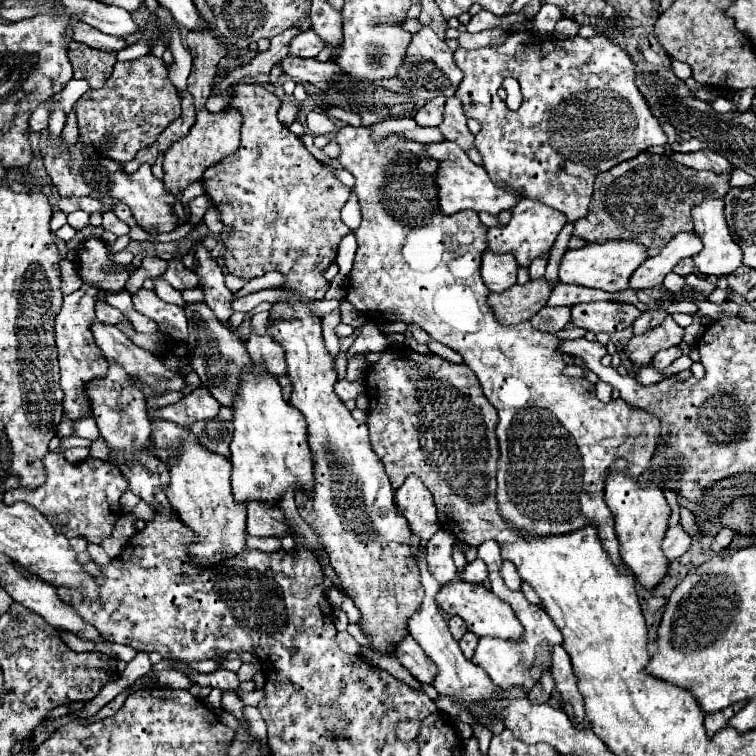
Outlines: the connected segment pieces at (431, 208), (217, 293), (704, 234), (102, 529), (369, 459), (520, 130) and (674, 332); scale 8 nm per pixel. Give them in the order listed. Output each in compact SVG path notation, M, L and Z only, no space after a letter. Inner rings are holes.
M345 125L335 133L339 143L339 165L355 177L353 193L359 199L363 221L351 231L357 239L357 253L351 273L347 275L347 301L369 317L373 323L405 321L415 323L435 341L457 351L465 365L477 375L485 397L499 413L499 471L497 471L497 501L501 515L521 529L521 533L569 533L581 525L597 525L601 541L619 561L613 515L603 501L603 481L609 465L617 457L629 457L633 477L651 471L651 457L659 441L661 423L643 409L627 405L623 399L601 403L595 395L595 385L585 377L565 377L565 353L561 353L559 337L541 333L529 321L519 325L503 325L497 321L487 303L489 287L481 279L481 255L487 249L487 227L473 211L443 215L437 195L437 159L427 157L425 145L409 141L403 135L389 133L383 139L373 139L373 125Z
M197 241L195 243L195 275L199 277L201 291L205 295L205 303L215 313L217 319L221 319L223 325L227 325L233 309L231 309L231 291L225 285L225 273L219 267L219 263L211 257L211 251Z
M705 197L701 203L693 205L691 209L691 217L693 217L693 225L697 235L703 241L703 251L697 253L697 257L693 259L697 269L705 275L731 275L739 265L741 265L741 247L731 239L731 233L727 229L725 223L725 203L723 197Z
M47 453L43 459L45 467L45 483L37 489L11 489L5 491L3 501L11 505L13 501L25 501L45 513L61 533L67 533L67 537L83 537L89 543L101 543L103 537L109 537L113 533L113 527L117 519L121 517L121 505L119 497L129 489L125 477L119 473L119 469L109 463L95 457L87 457L79 463L69 463L61 453Z
M297 301L289 303L293 305L293 309L297 309L297 317L293 321L277 321L277 325L273 325L273 337L277 337L285 345L287 375L293 385L289 403L297 407L307 419L307 441L313 455L315 475L313 489L297 489L295 501L301 517L309 521L309 525L321 537L331 565L341 577L341 585L345 585L347 593L353 597L355 607L361 611L361 627L373 635L373 647L389 653L389 641L393 641L393 633L397 633L397 629L405 629L405 617L409 617L409 613L415 613L417 605L421 605L421 581L417 581L417 569L413 569L413 565L409 567L409 553L417 549L421 539L413 535L407 519L397 511L395 491L389 483L381 459L371 449L367 425L355 421L351 417L351 411L339 401L333 391L333 385L337 381L335 363L323 345L319 319L309 311L307 305Z
M511 31L505 43L497 47L473 51L459 47L453 59L463 71L463 81L455 95L461 99L465 115L481 123L481 131L475 135L475 147L483 157L487 175L503 189L523 189L523 195L563 211L569 221L585 217L597 173L639 155L647 147L667 145L667 135L659 119L651 113L647 99L635 85L637 71L631 55L607 35L557 39L529 31ZM505 77L513 77L521 85L523 103L517 111L511 111L497 95Z
M667 315L661 325L649 329L643 335L635 335L627 345L627 353L633 363L645 365L653 359L657 351L679 345L681 341L683 341L683 327L679 327L675 319Z

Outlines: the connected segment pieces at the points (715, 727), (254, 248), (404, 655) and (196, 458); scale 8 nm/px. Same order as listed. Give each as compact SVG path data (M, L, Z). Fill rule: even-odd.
M743 703L731 705L731 707L727 707L727 709L723 709L723 711L717 711L717 713L711 713L711 715L705 715L705 729L707 729L707 733L713 735L713 733L717 733L719 729L723 729L723 727L727 725L727 719L729 719L731 715L735 715L741 705L743 705Z
M241 83L229 89L233 93L231 105L241 111L243 127L241 127L241 145L233 155L227 155L219 163L211 165L203 173L203 185L217 211L221 213L221 221L225 231L221 235L225 243L225 265L233 275L253 279L265 275L269 271L279 271L287 277L287 289L299 291L299 295L309 299L323 299L329 283L321 275L321 271L335 261L339 241L349 233L349 227L341 221L339 213L349 199L351 189L341 185L303 145L303 141L293 135L279 119L277 111L281 107L281 99L255 83ZM233 227L235 233L227 235L227 229Z
M405 635L399 643L395 643L393 655L405 669L409 669L415 679L421 683L433 683L433 665L429 665L429 659L411 635Z
M151 415L149 421L153 445L173 453L165 461L169 467L169 485L163 487L167 499L173 505L173 509L177 509L179 519L199 535L199 541L189 547L189 555L197 565L215 565L221 559L237 555L245 547L243 533L247 503L237 503L231 493L229 457L203 447L197 435L187 425L177 425L173 421Z

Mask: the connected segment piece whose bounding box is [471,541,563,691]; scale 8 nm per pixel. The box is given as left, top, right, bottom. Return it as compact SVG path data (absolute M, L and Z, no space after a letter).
M485 541L481 547L477 549L477 557L481 561L487 563L487 567L491 569L491 591L503 599L505 603L509 603L513 607L513 613L517 615L517 619L521 621L521 625L525 627L525 637L521 643L513 643L503 639L492 637L482 637L479 639L475 655L471 661L475 661L475 665L479 665L481 669L485 669L491 677L491 681L497 687L505 687L505 685L521 685L527 691L531 691L531 687L537 683L537 679L541 677L543 669L547 669L551 665L549 661L549 649L557 643L563 641L561 631L555 627L555 623L549 619L549 615L539 607L533 605L525 599L523 591L511 591L505 587L505 583L499 579L499 563L501 563L501 555L499 555L499 545L495 541Z

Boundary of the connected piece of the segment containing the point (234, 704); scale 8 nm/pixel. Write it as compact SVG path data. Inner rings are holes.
M225 691L225 693L223 693L223 701L221 701L221 705L223 705L225 711L233 713L237 719L243 721L243 713L241 713L243 703L241 703L241 699L237 697L237 693L233 693L233 691Z

